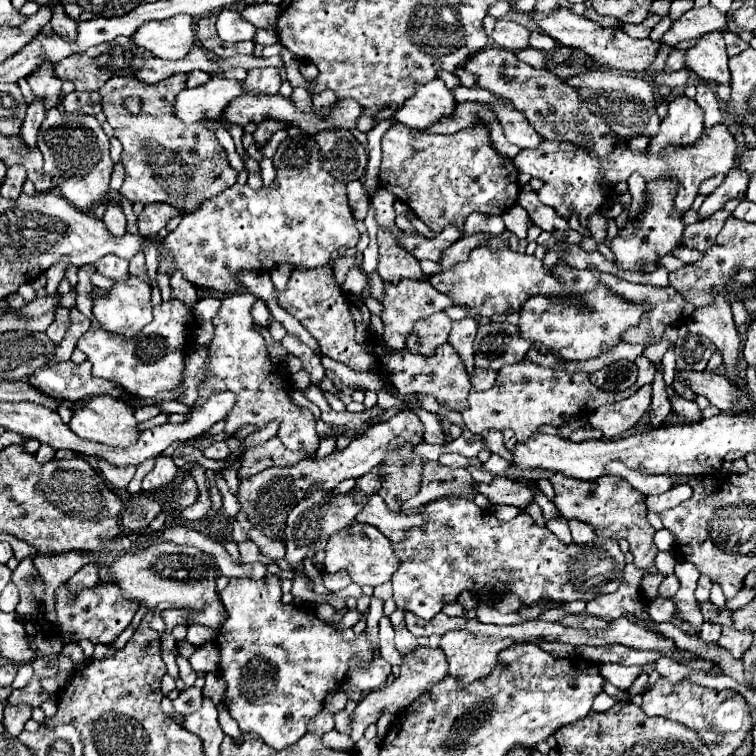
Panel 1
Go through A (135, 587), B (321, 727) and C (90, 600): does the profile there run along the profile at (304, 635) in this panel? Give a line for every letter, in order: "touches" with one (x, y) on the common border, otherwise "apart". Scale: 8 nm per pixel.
A: touches (224, 610)
B: touches (311, 719)
C: apart

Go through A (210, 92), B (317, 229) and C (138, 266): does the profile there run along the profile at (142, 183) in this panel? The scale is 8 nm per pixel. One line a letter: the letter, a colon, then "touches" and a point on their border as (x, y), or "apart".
A: touches (177, 116)
B: touches (211, 198)
C: apart

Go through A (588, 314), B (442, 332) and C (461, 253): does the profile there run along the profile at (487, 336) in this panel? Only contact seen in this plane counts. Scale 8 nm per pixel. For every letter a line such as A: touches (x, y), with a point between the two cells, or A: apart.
A: touches (523, 337)
B: apart
C: apart

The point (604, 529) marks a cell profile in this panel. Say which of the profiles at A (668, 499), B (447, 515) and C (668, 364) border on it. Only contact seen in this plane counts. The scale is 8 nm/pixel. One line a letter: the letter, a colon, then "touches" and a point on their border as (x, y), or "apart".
A: touches (646, 505)
B: touches (607, 538)
C: apart

